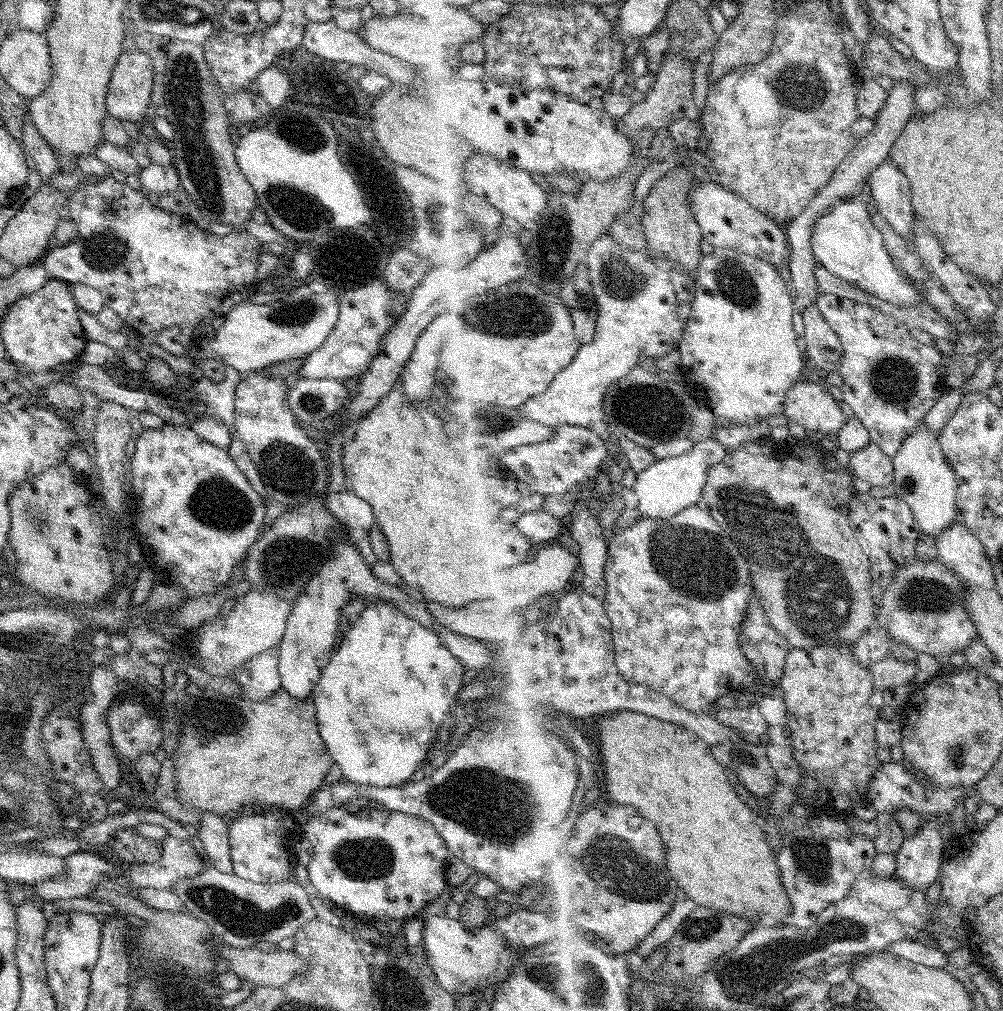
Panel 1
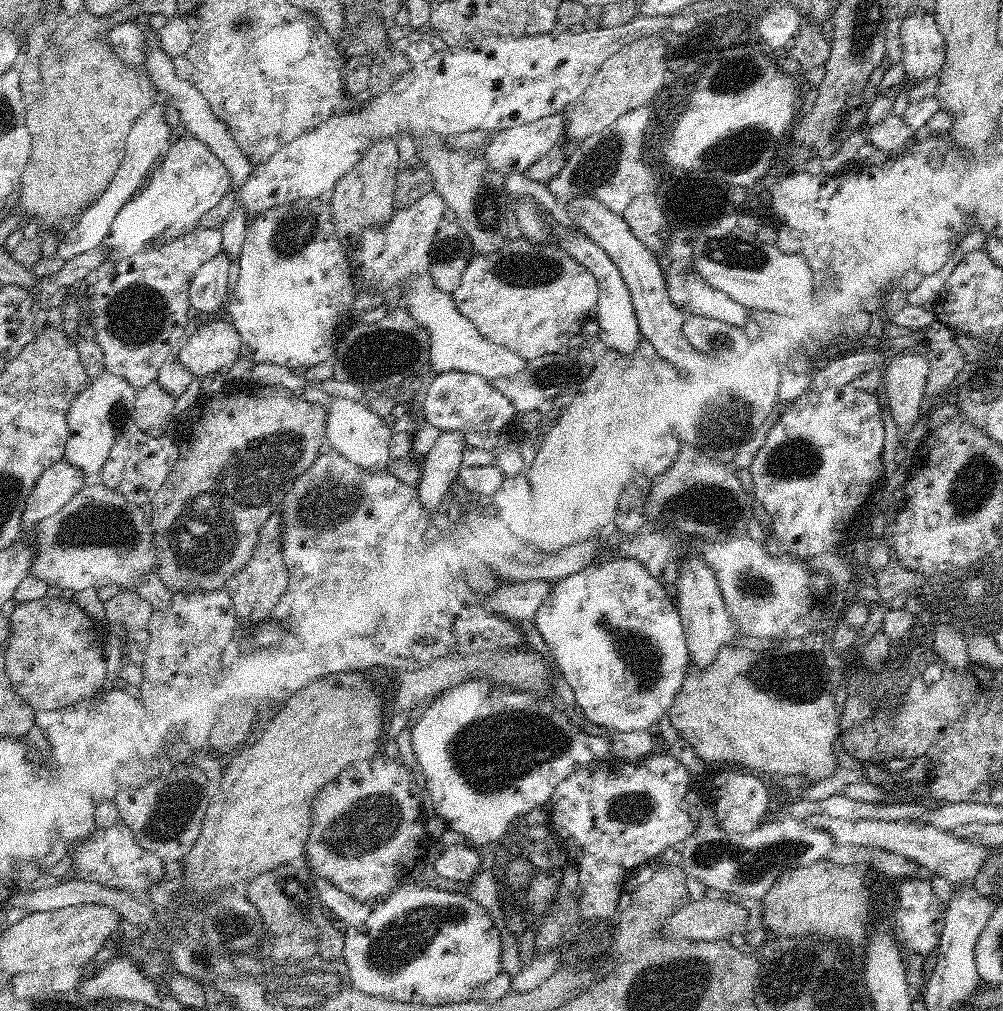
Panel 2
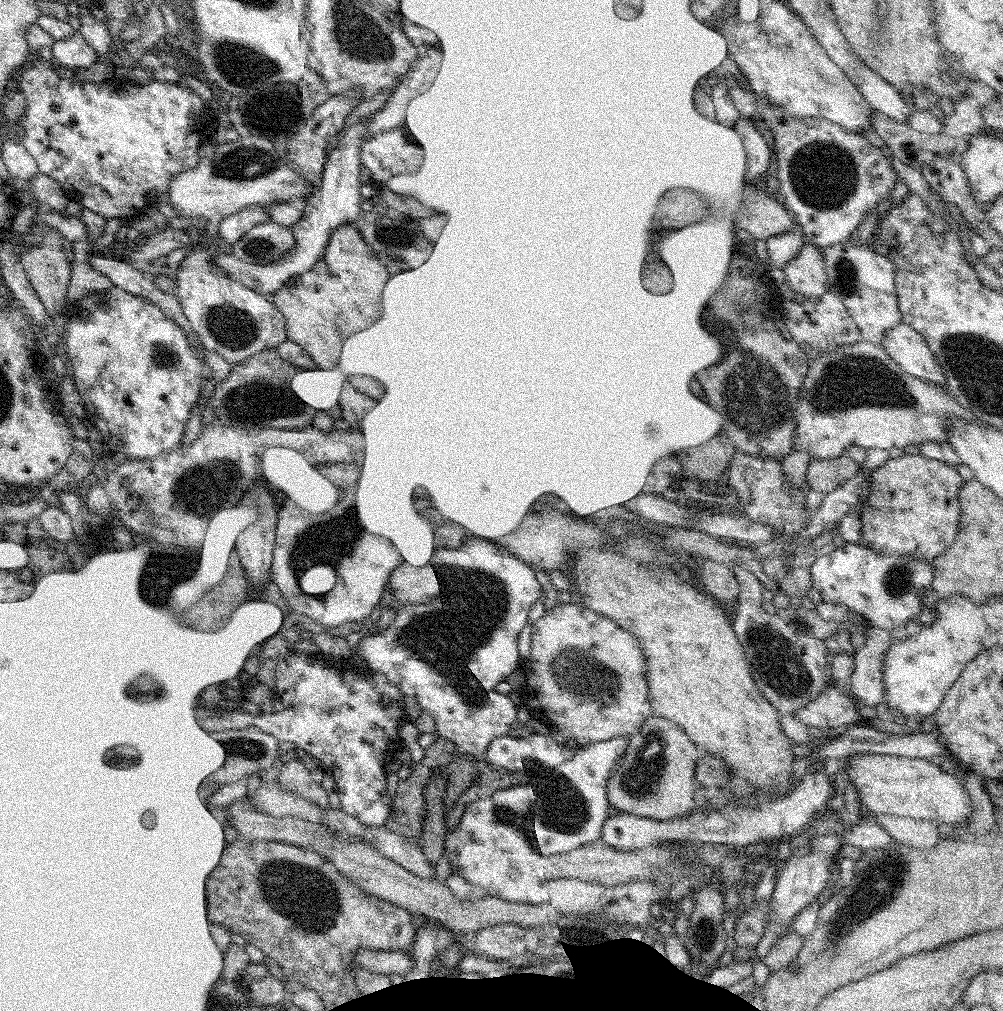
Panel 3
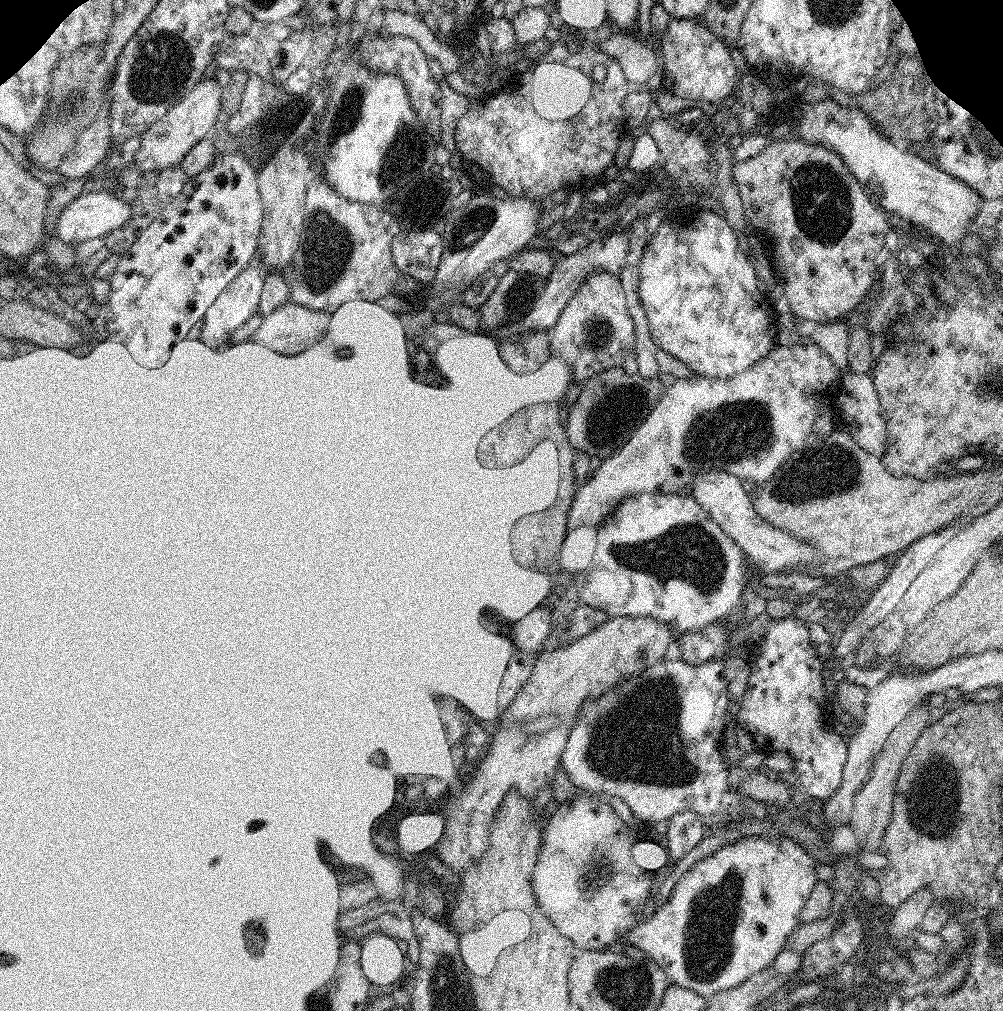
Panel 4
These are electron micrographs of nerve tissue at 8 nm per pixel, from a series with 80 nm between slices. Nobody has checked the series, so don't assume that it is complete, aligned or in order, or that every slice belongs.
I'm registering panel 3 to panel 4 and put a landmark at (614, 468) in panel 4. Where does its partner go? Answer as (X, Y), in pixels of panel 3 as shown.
(312, 438)

